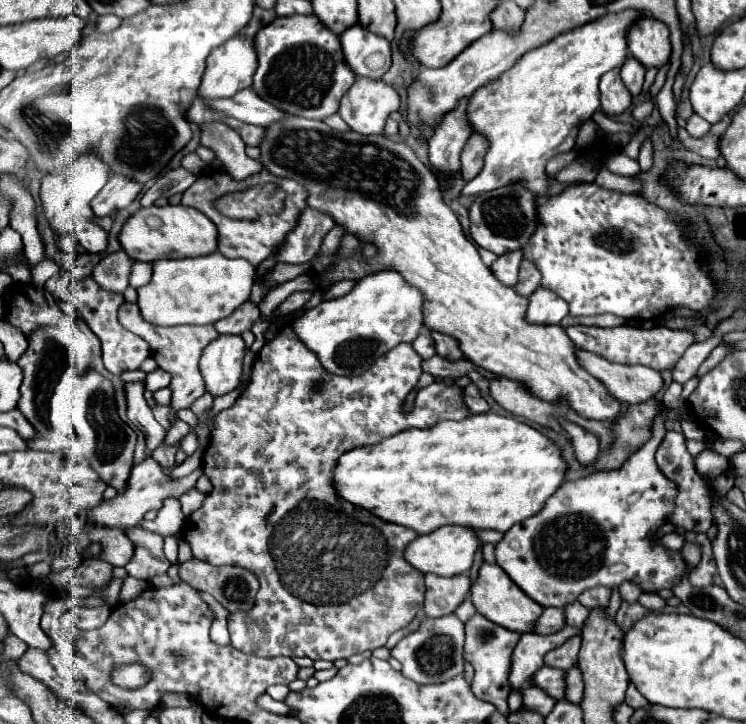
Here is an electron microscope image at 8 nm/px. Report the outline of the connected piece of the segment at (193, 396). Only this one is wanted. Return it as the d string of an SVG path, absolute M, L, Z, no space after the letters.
M123 304L119 308L119 322L129 330L135 332L137 336L145 338L151 346L151 356L155 358L155 362L159 364L159 368L163 368L165 372L169 372L171 378L171 392L173 392L173 402L171 402L171 414L169 418L175 418L175 410L179 408L189 408L199 396L205 394L205 380L201 376L199 370L199 358L203 348L215 340L215 336L219 336L219 332L215 330L215 326L171 326L171 328L161 328L161 326L151 326L149 322L145 322L139 316L139 308L137 304Z

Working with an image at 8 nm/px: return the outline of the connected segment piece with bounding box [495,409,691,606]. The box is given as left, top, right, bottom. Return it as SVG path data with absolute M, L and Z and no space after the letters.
M668 409L665 414L659 415L653 425L652 438L643 448L639 448L633 456L629 456L629 458L623 462L621 468L617 468L617 470L599 470L599 472L581 476L579 480L569 480L569 482L565 482L565 484L559 486L559 490L545 502L545 506L543 506L543 510L541 510L539 514L535 514L535 516L531 516L531 518L527 518L527 520L523 520L523 522L519 522L519 524L515 524L511 530L505 532L503 540L501 540L499 544L495 544L497 564L499 564L499 566L509 574L509 578L511 578L515 584L519 584L519 588L521 588L529 598L533 598L537 604L541 604L541 606L567 606L567 604L575 602L577 596L579 596L583 590L597 588L597 586L613 588L613 586L621 586L623 582L635 582L635 584L641 586L641 590L643 590L645 594L655 594L655 592L665 590L665 588L671 590L671 588L677 586L683 578L687 578L687 576L691 574L691 570L689 570L689 566L687 566L687 562L685 562L685 558L683 558L681 552L669 550L669 548L663 546L659 540L653 540L653 534L655 534L663 524L669 522L669 518L671 518L671 514L673 514L673 508L675 508L675 496L677 496L677 484L671 482L671 480L657 468L657 462L655 462L655 452L665 436L665 420L674 418L673 411L676 411L676 418L679 418L679 420L686 419L688 414L688 409L685 410L685 414L681 414L681 412L677 412L677 410Z

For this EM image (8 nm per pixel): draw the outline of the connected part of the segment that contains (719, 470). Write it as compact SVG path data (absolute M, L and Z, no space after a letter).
M705 448L703 452L699 452L695 456L695 470L699 470L705 476L713 476L715 478L715 476L723 474L727 470L727 466L729 466L729 458L717 454L711 448Z

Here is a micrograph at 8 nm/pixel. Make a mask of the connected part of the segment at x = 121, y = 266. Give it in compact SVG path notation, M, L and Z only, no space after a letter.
M123 250L105 254L103 260L93 270L93 280L107 292L123 294L125 288L129 286L131 264L133 264L133 260L127 258L127 254Z

